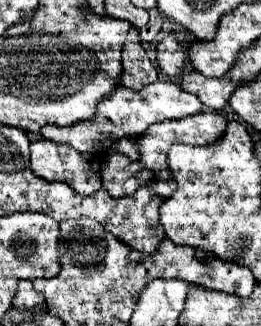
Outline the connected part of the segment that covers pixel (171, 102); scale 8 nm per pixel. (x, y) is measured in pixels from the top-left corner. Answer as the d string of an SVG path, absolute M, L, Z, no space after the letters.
M158 80L150 86L144 86L138 92L120 86L116 88L116 92L112 92L112 96L108 96L108 100L104 100L104 104L100 104L100 112L96 112L92 120L82 120L80 124L72 124L72 128L42 128L40 134L46 140L58 144L72 144L78 152L102 154L104 148L108 148L118 138L138 136L148 126L160 120L178 120L198 112L202 112L202 102L196 96L188 94L170 80Z

